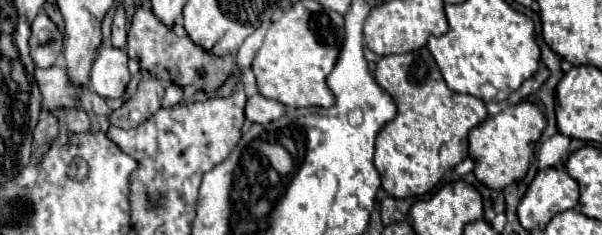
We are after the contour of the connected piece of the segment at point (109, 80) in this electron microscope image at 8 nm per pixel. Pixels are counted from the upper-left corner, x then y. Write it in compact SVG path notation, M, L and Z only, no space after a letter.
M100 43L98 51L96 51L96 59L92 63L90 87L100 97L106 97L106 99L122 97L128 81L130 81L130 73L128 73L126 51Z

